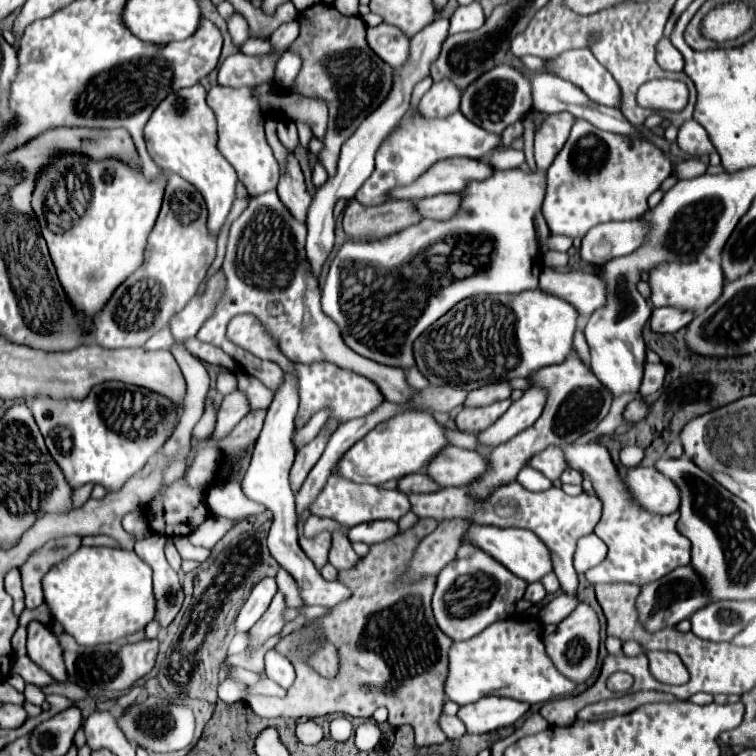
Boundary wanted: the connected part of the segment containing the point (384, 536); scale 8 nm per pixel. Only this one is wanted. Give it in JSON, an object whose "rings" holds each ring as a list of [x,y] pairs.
{"rings":[[[372,520],[364,522],[358,526],[352,526],[348,530],[348,540],[350,542],[364,542],[364,544],[374,544],[392,538],[392,534],[398,532],[398,524],[392,520]]]}

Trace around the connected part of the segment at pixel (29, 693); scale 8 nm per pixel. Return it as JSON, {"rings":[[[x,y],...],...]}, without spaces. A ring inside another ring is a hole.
{"rings":[[[28,684],[26,690],[24,690],[24,696],[26,696],[26,702],[30,702],[30,704],[36,704],[36,706],[44,704],[44,694],[42,694],[42,690],[38,686]]]}

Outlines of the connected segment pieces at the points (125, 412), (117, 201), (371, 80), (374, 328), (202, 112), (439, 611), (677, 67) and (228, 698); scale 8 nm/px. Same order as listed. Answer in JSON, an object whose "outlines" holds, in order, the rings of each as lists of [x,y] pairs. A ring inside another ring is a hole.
{"outlines":[[[[108,382],[100,384],[98,388],[92,388],[92,392],[84,400],[48,400],[48,398],[34,398],[30,402],[30,410],[36,418],[36,424],[46,440],[50,456],[60,466],[66,482],[72,488],[80,488],[84,484],[100,484],[108,492],[118,492],[134,474],[138,474],[144,464],[166,444],[166,440],[172,436],[176,424],[180,406],[168,400],[166,396],[138,388],[128,386],[120,382]]],[[[78,158],[84,160],[80,168],[88,172],[88,184],[92,184],[92,196],[88,198],[88,204],[84,208],[84,214],[70,224],[64,232],[54,232],[48,228],[46,218],[42,218],[42,236],[48,244],[52,262],[56,266],[58,278],[64,284],[64,290],[68,290],[68,296],[76,300],[76,308],[84,308],[88,316],[94,318],[96,312],[108,302],[108,296],[142,264],[142,254],[146,248],[146,238],[156,222],[156,216],[160,212],[164,188],[166,188],[166,176],[160,174],[156,180],[148,180],[142,174],[142,168],[132,168],[126,162],[120,162],[116,158],[106,160],[90,160],[90,158]]],[[[318,2],[306,8],[298,20],[300,36],[290,50],[302,56],[302,68],[294,82],[302,96],[318,98],[328,106],[328,130],[322,138],[324,148],[316,154],[316,160],[322,162],[328,176],[332,176],[332,172],[336,172],[340,146],[356,132],[360,122],[388,98],[394,82],[394,68],[368,46],[362,18],[342,16],[332,4]]],[[[520,168],[516,170],[500,170],[496,172],[496,176],[492,176],[492,180],[484,180],[480,184],[468,184],[468,192],[462,192],[464,196],[464,208],[460,208],[460,212],[452,218],[452,220],[422,220],[420,224],[414,224],[412,228],[406,228],[404,232],[398,232],[398,234],[392,234],[388,238],[380,238],[380,240],[374,240],[374,242],[352,242],[352,240],[346,240],[340,250],[336,252],[336,256],[332,258],[330,262],[330,268],[328,268],[328,276],[326,276],[326,282],[324,282],[324,288],[322,288],[322,310],[326,316],[330,316],[332,320],[336,320],[336,324],[340,326],[340,332],[342,332],[342,338],[346,342],[348,348],[352,348],[356,354],[368,358],[368,360],[374,360],[378,364],[386,364],[386,366],[396,366],[396,368],[402,368],[402,370],[410,370],[416,362],[414,362],[414,354],[412,354],[412,344],[414,340],[430,326],[434,324],[440,316],[444,316],[450,308],[454,308],[460,300],[464,298],[470,298],[470,296],[476,296],[480,292],[486,292],[486,294],[520,294],[524,290],[532,290],[532,288],[538,288],[538,276],[542,272],[542,260],[538,260],[538,248],[536,248],[536,236],[534,236],[534,212],[542,206],[542,200],[544,200],[544,174],[538,172],[538,174],[532,174],[532,172],[522,172]],[[438,244],[448,244],[452,250],[450,254],[446,256],[446,262],[452,264],[452,262],[464,262],[464,264],[472,264],[476,268],[476,274],[474,276],[468,276],[468,278],[462,278],[462,280],[456,280],[456,278],[450,278],[448,282],[444,282],[442,278],[446,276],[446,262],[440,262],[440,256],[434,256],[432,254],[432,246],[438,246]],[[478,278],[484,278],[484,290],[482,286],[478,288],[476,282]]],[[[194,84],[190,88],[182,88],[180,92],[172,92],[172,96],[162,100],[144,128],[144,138],[152,160],[164,172],[174,172],[198,188],[208,208],[208,232],[218,238],[236,200],[238,176],[218,150],[216,118],[206,104],[204,86]]],[[[462,544],[458,548],[456,560],[452,560],[452,564],[448,564],[448,568],[444,568],[444,572],[438,576],[436,592],[432,598],[434,618],[440,630],[452,640],[468,640],[496,620],[508,618],[514,602],[524,596],[526,586],[526,580],[512,574],[500,562],[490,560],[486,552],[480,552],[470,544]]],[[[660,40],[658,52],[656,52],[656,60],[664,70],[670,70],[670,72],[680,72],[684,68],[684,58],[670,44],[670,40]]],[[[226,676],[226,680],[218,686],[218,698],[226,704],[234,704],[234,702],[242,700],[244,696],[246,696],[246,686],[234,684],[230,676]]]]}

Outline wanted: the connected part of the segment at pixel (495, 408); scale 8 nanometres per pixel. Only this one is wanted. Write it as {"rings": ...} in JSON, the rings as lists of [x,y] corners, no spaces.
{"rings":[[[500,400],[494,402],[490,406],[476,406],[476,408],[462,408],[462,412],[456,416],[456,424],[460,424],[460,428],[476,428],[476,432],[486,430],[488,426],[492,426],[508,408],[510,408],[512,400]]]}

